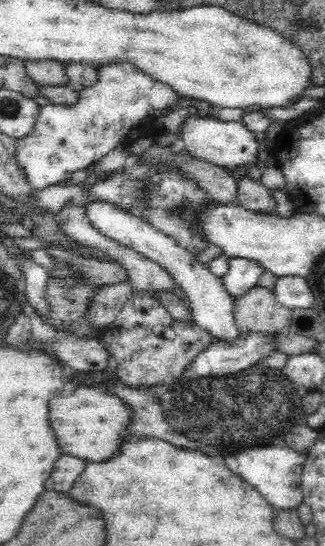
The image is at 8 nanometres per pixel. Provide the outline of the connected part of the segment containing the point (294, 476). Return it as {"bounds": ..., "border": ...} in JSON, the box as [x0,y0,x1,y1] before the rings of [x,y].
{"bounds":[222,444,307,511],"border":[[[286,444],[268,445],[268,447],[256,447],[244,449],[236,455],[224,457],[222,461],[236,474],[240,474],[244,480],[252,484],[262,497],[274,508],[274,511],[294,509],[303,503],[301,490],[301,477],[303,465],[307,459],[306,453],[300,453],[290,449]]]}

